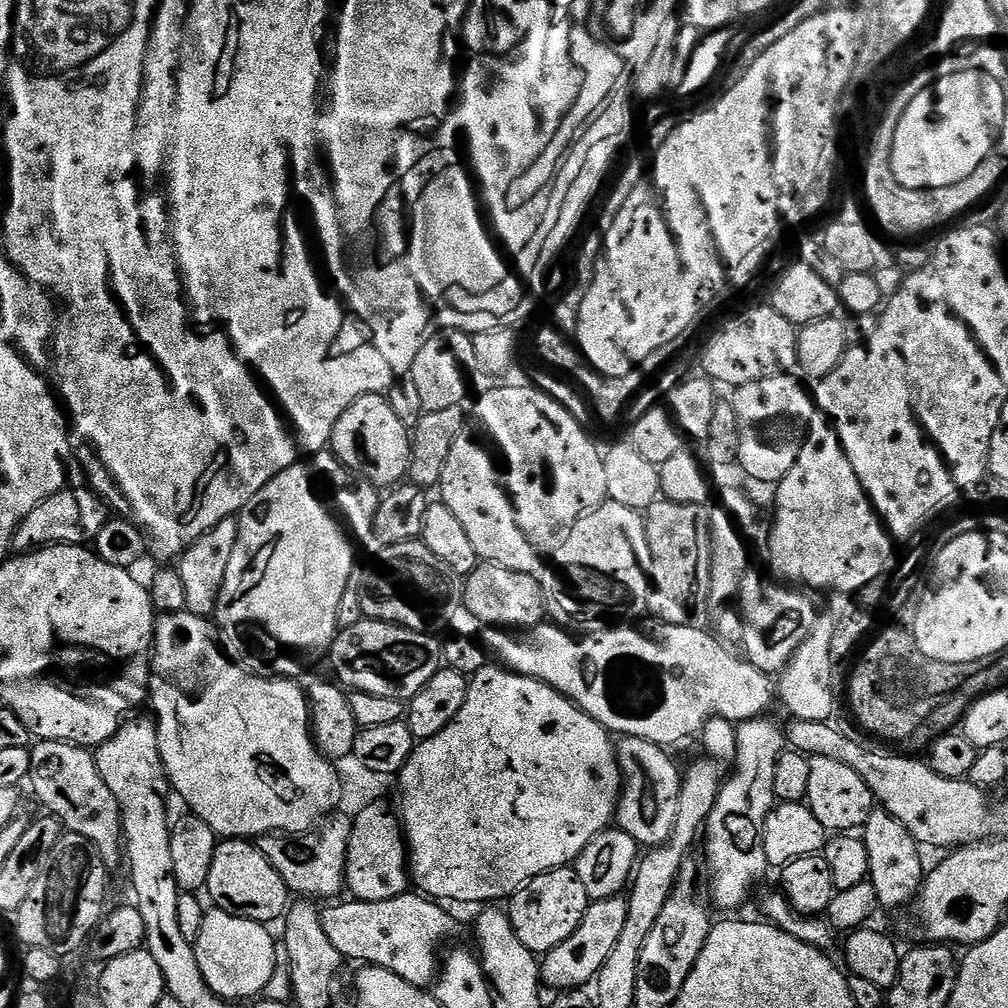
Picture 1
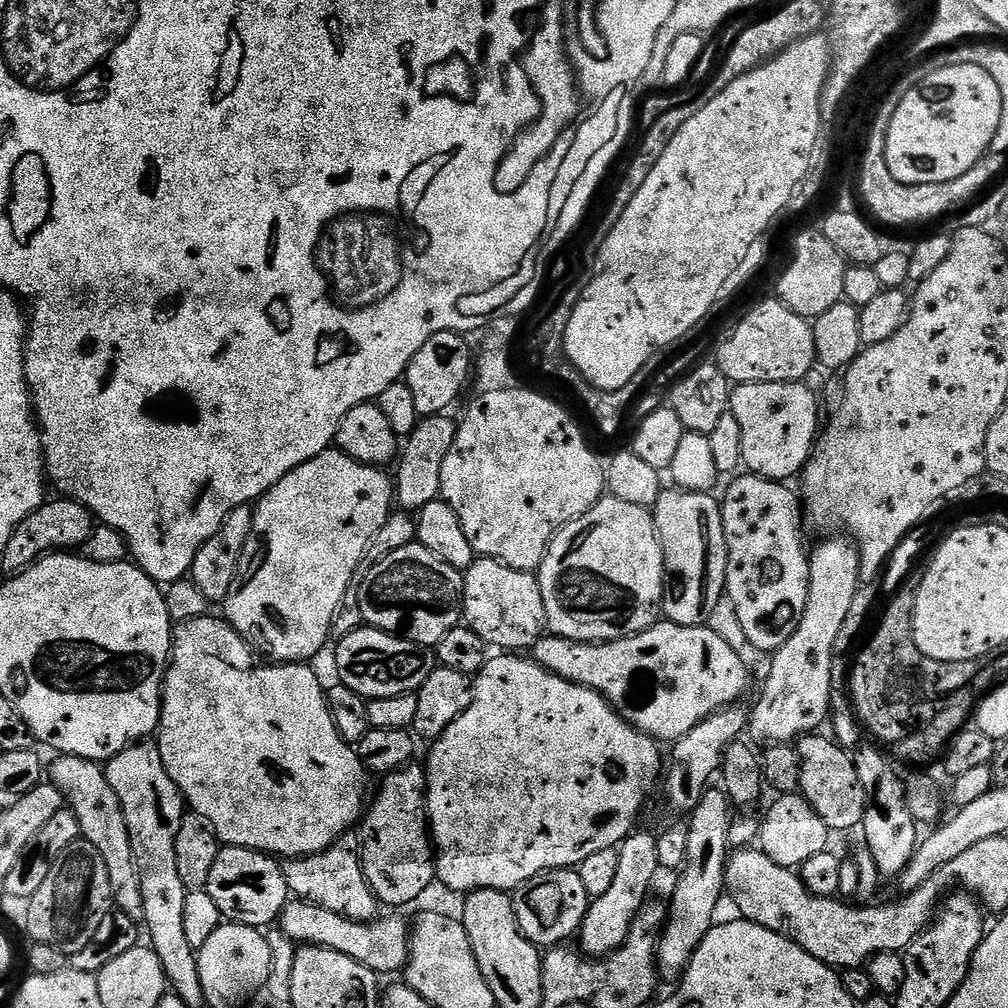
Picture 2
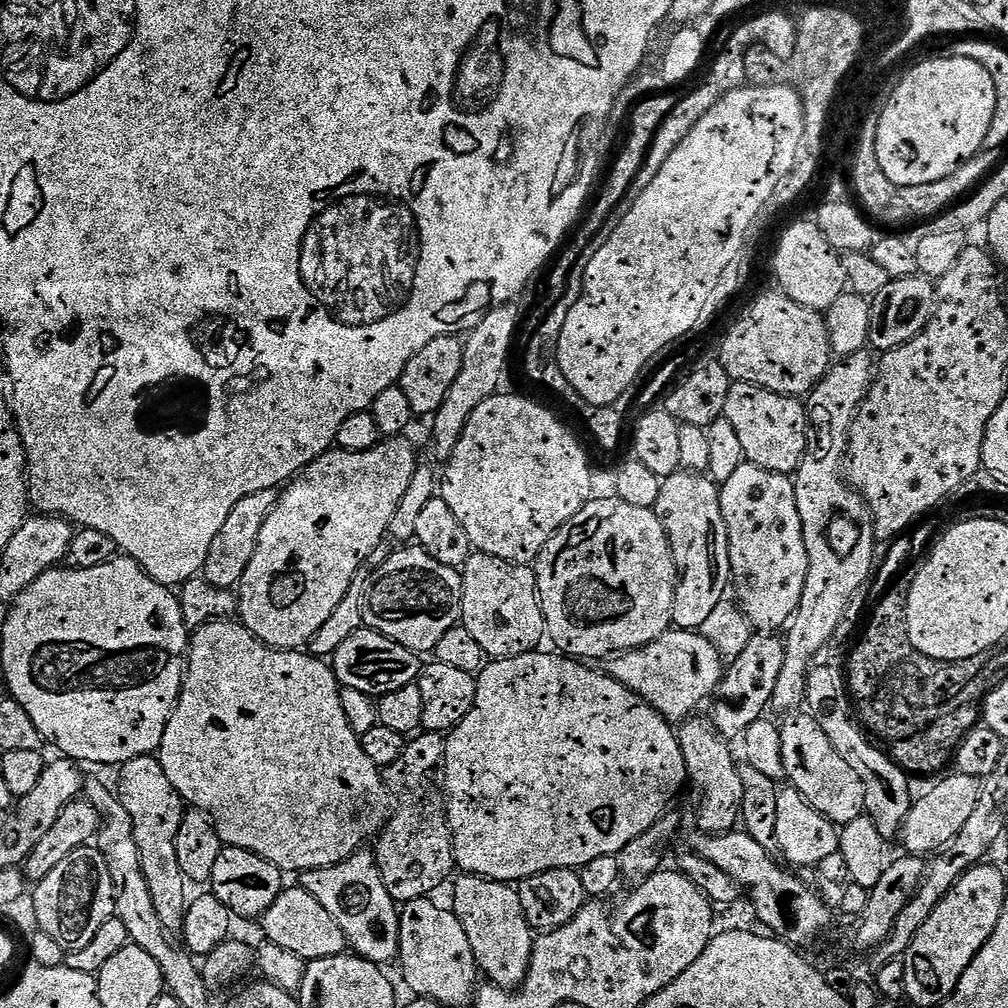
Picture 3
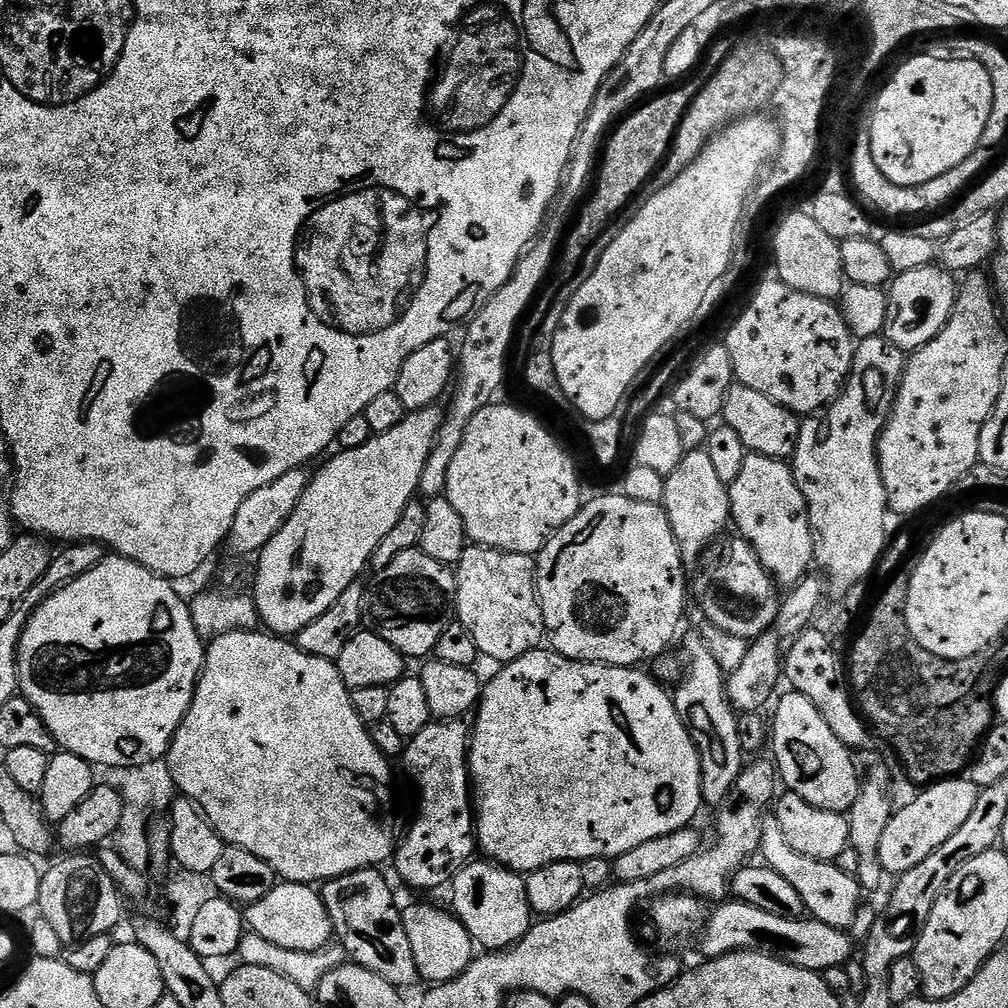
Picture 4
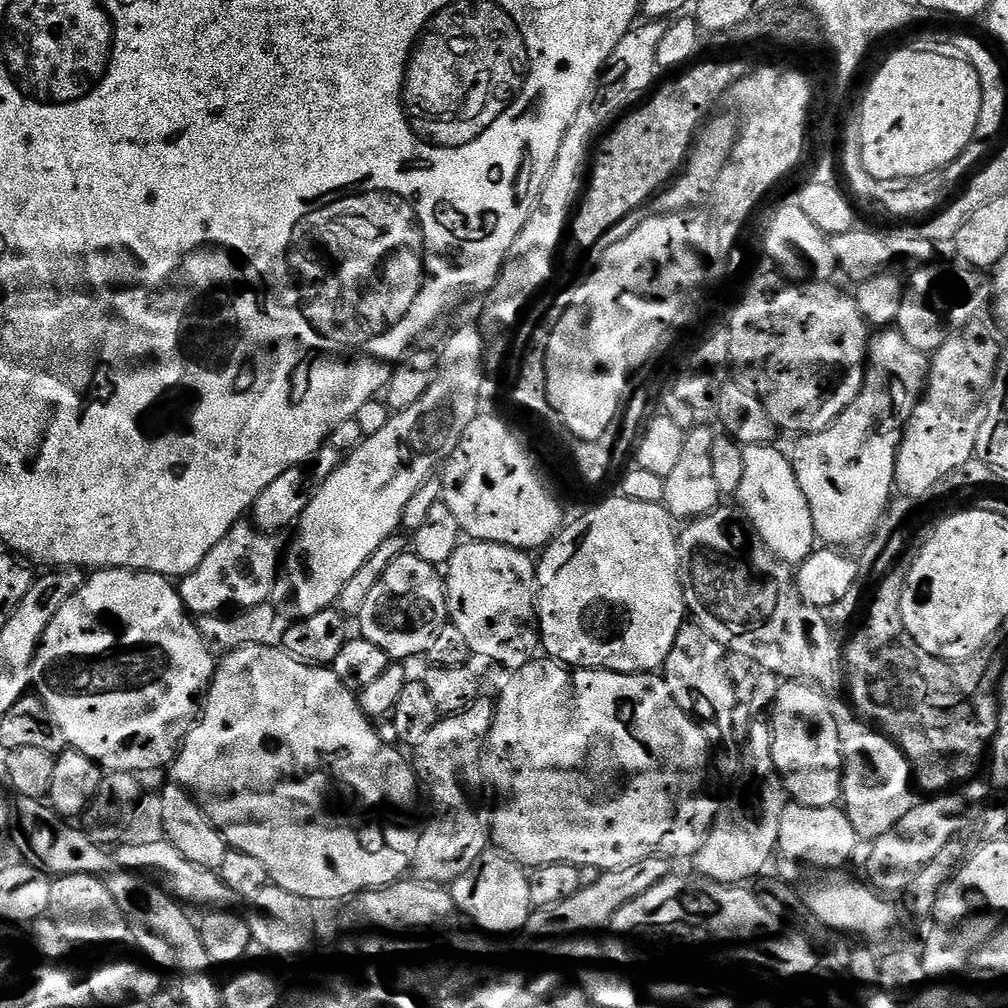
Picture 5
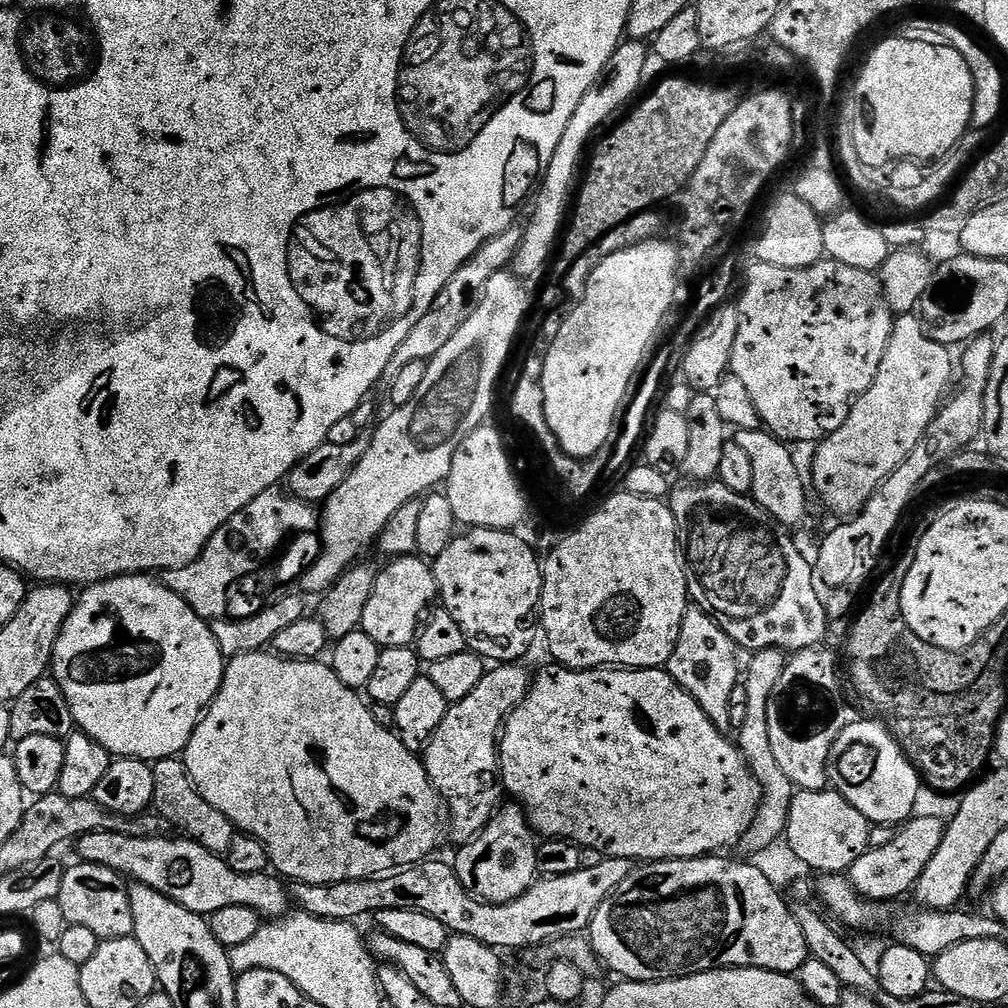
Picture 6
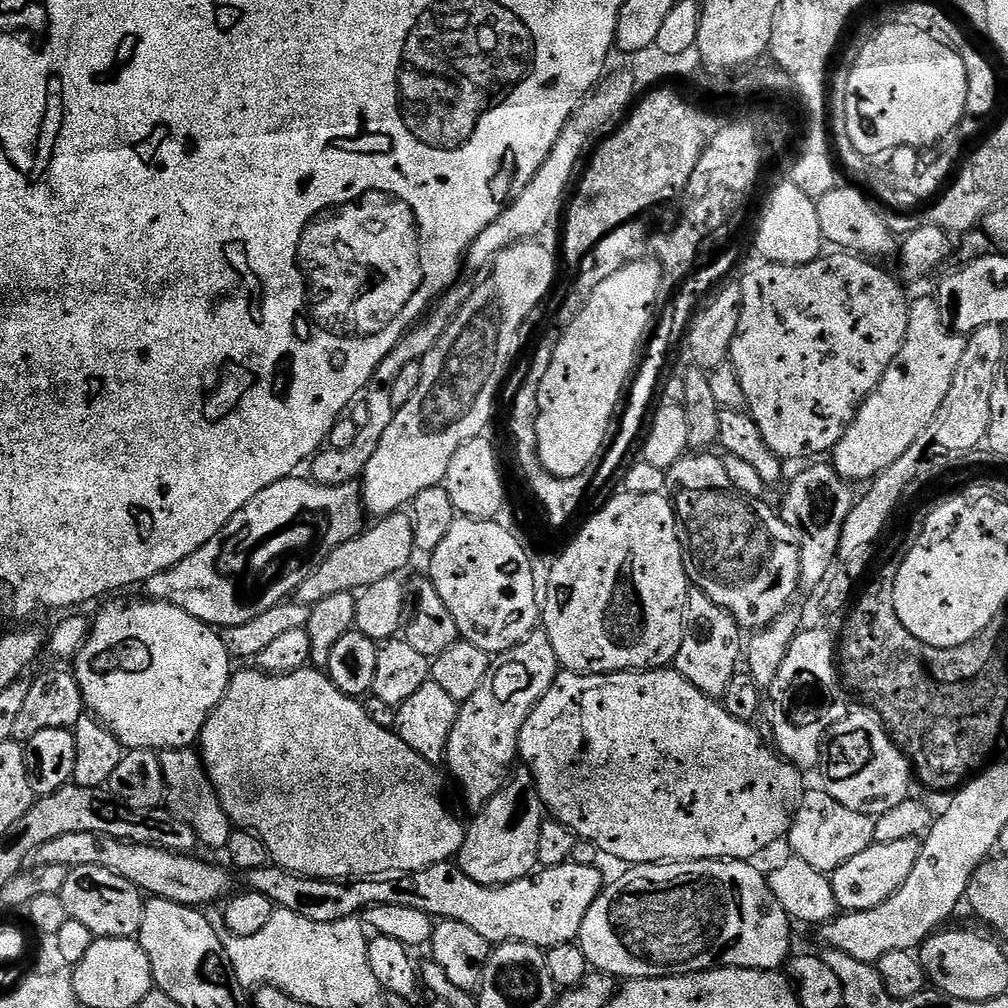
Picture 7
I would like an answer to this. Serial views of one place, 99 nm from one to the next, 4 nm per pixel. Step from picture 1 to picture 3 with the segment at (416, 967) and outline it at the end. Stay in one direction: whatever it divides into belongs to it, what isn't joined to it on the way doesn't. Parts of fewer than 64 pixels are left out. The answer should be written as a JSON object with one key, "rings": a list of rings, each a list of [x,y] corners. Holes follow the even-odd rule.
{"rings":[[[299,886],[285,887],[278,894],[274,906],[264,912],[262,923],[268,942],[276,943],[282,950],[297,955],[304,962],[338,956],[348,948],[348,940],[338,922],[330,918],[329,912],[323,908],[322,902],[318,902],[318,898],[314,898],[314,894]]]}

